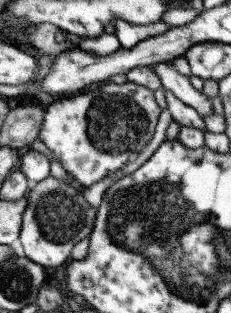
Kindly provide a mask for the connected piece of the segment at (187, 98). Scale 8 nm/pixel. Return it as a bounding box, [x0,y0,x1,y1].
[152,62,214,117]

